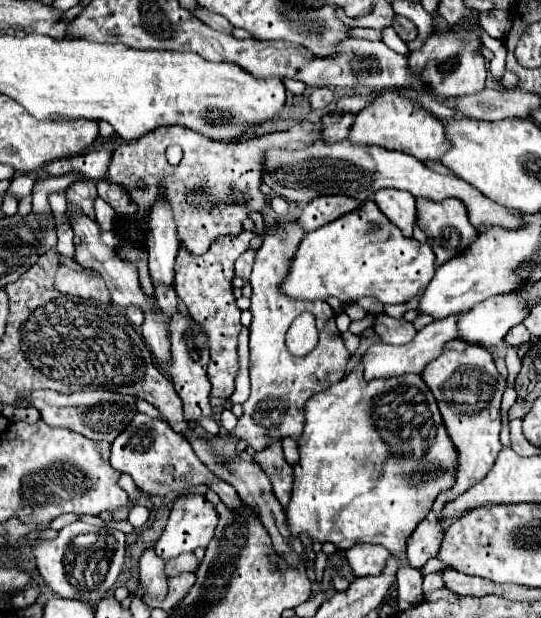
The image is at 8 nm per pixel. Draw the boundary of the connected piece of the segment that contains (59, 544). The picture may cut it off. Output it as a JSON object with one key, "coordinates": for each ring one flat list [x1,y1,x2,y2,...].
{"coordinates":[[73,522,59,530,55,540,39,540,35,546,37,568,45,580,45,584,61,598,77,598,79,592,67,580,67,564,73,560,71,540,77,534,85,534,87,530,95,530,97,526,89,526,83,522]]}

